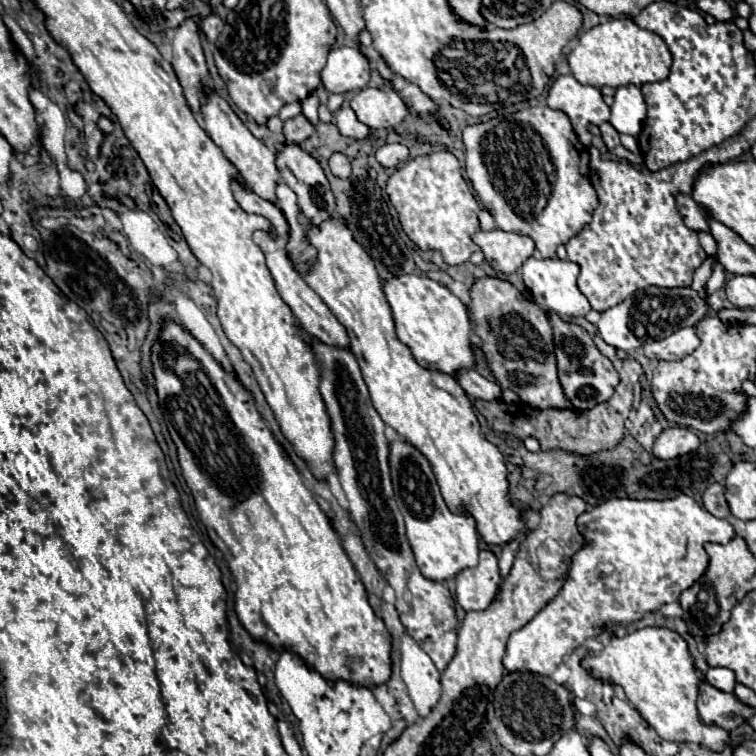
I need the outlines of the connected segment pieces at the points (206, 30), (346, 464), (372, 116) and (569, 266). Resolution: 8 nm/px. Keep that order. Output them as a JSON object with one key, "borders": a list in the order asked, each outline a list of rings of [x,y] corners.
{"borders":[[[[212,13],[210,17],[204,19],[204,23],[202,23],[202,33],[206,35],[208,41],[216,41],[218,35],[220,35],[220,31],[222,31],[222,27],[224,27],[224,21],[222,21],[218,15]]],[[[312,339],[312,345],[314,355],[322,367],[320,393],[332,417],[336,439],[334,463],[338,469],[338,479],[348,497],[354,523],[360,529],[362,543],[374,555],[376,567],[384,573],[396,593],[396,609],[402,625],[406,627],[406,633],[412,633],[412,637],[416,637],[416,643],[428,653],[428,657],[432,657],[436,669],[444,671],[444,667],[456,653],[458,619],[454,599],[448,587],[428,581],[416,565],[412,547],[406,539],[404,519],[398,511],[390,483],[390,443],[384,437],[386,425],[376,409],[372,409],[368,387],[364,385],[356,357],[350,351],[328,347],[316,339]]],[[[364,87],[350,99],[350,107],[358,121],[370,129],[392,129],[408,115],[404,101],[394,89]]],[[[530,257],[522,265],[522,279],[526,285],[526,291],[534,303],[538,303],[546,311],[554,311],[560,317],[580,317],[590,311],[588,299],[580,293],[576,285],[576,277],[580,273],[576,263],[570,261],[560,261],[560,259],[538,259]]]]}

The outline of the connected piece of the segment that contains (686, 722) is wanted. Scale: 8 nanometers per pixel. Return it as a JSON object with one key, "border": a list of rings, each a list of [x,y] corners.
{"border":[[[644,627],[624,637],[610,635],[608,629],[596,635],[602,643],[600,651],[588,651],[580,665],[602,683],[620,685],[628,701],[640,711],[640,715],[656,729],[662,739],[676,743],[698,743],[712,751],[720,751],[728,741],[728,731],[720,727],[704,725],[698,717],[696,697],[698,683],[694,661],[688,653],[686,641],[664,627]]]}

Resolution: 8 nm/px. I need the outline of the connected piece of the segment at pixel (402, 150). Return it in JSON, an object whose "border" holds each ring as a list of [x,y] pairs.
{"border":[[[386,143],[376,149],[376,161],[382,167],[398,167],[408,159],[408,149],[400,143]]]}

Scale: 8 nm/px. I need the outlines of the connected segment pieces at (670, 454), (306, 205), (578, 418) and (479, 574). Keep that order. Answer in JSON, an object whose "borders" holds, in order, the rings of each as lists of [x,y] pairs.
{"borders":[[[[668,427],[660,433],[660,437],[654,441],[654,457],[656,459],[674,459],[680,455],[688,455],[696,451],[700,445],[698,437],[690,429],[680,427]]],[[[286,143],[284,151],[276,155],[276,165],[278,165],[278,171],[282,175],[282,181],[296,193],[300,211],[310,221],[310,225],[318,227],[324,221],[336,217],[336,201],[334,201],[330,183],[328,183],[328,179],[326,179],[326,175],[322,171],[320,163],[312,155],[302,151],[298,145],[288,145]]],[[[612,399],[610,403],[600,403],[594,409],[588,411],[578,411],[578,409],[532,409],[530,405],[524,403],[504,403],[504,401],[474,401],[474,407],[486,417],[488,425],[496,431],[514,435],[518,439],[526,439],[528,435],[534,435],[540,441],[542,451],[550,449],[562,449],[572,455],[594,455],[600,451],[614,449],[624,433],[624,417],[620,415],[618,407],[628,407],[630,405],[620,405],[620,403],[630,403],[630,399]]],[[[482,551],[476,569],[464,569],[456,577],[456,599],[464,611],[484,611],[492,603],[498,583],[498,559],[492,551]]]]}

